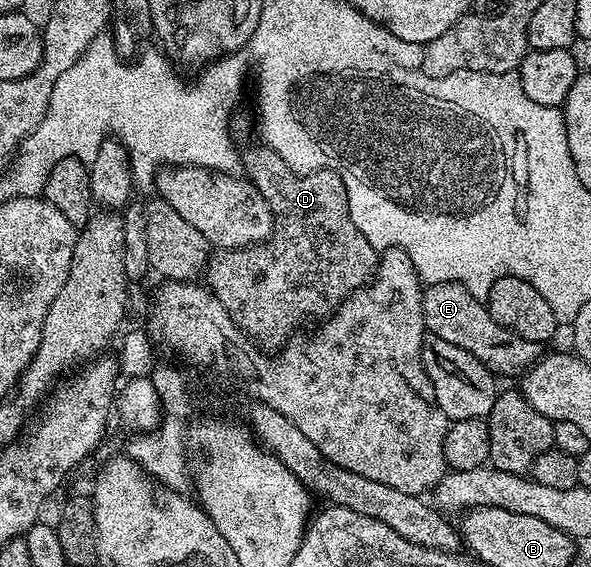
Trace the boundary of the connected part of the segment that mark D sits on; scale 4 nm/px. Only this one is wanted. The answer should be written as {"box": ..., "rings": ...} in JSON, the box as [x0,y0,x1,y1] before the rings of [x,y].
{"box":[205,149,380,348],"rings":[[[258,149],[245,154],[245,174],[269,204],[275,229],[266,242],[212,253],[205,268],[205,282],[217,300],[221,300],[225,312],[229,312],[252,342],[263,348],[282,347],[295,326],[301,325],[306,318],[322,319],[330,315],[344,298],[366,286],[379,269],[380,255],[375,246],[361,236],[361,228],[353,224],[349,216],[351,204],[347,201],[347,189],[336,170],[313,170],[310,174],[300,174],[291,170],[277,152]]]}

